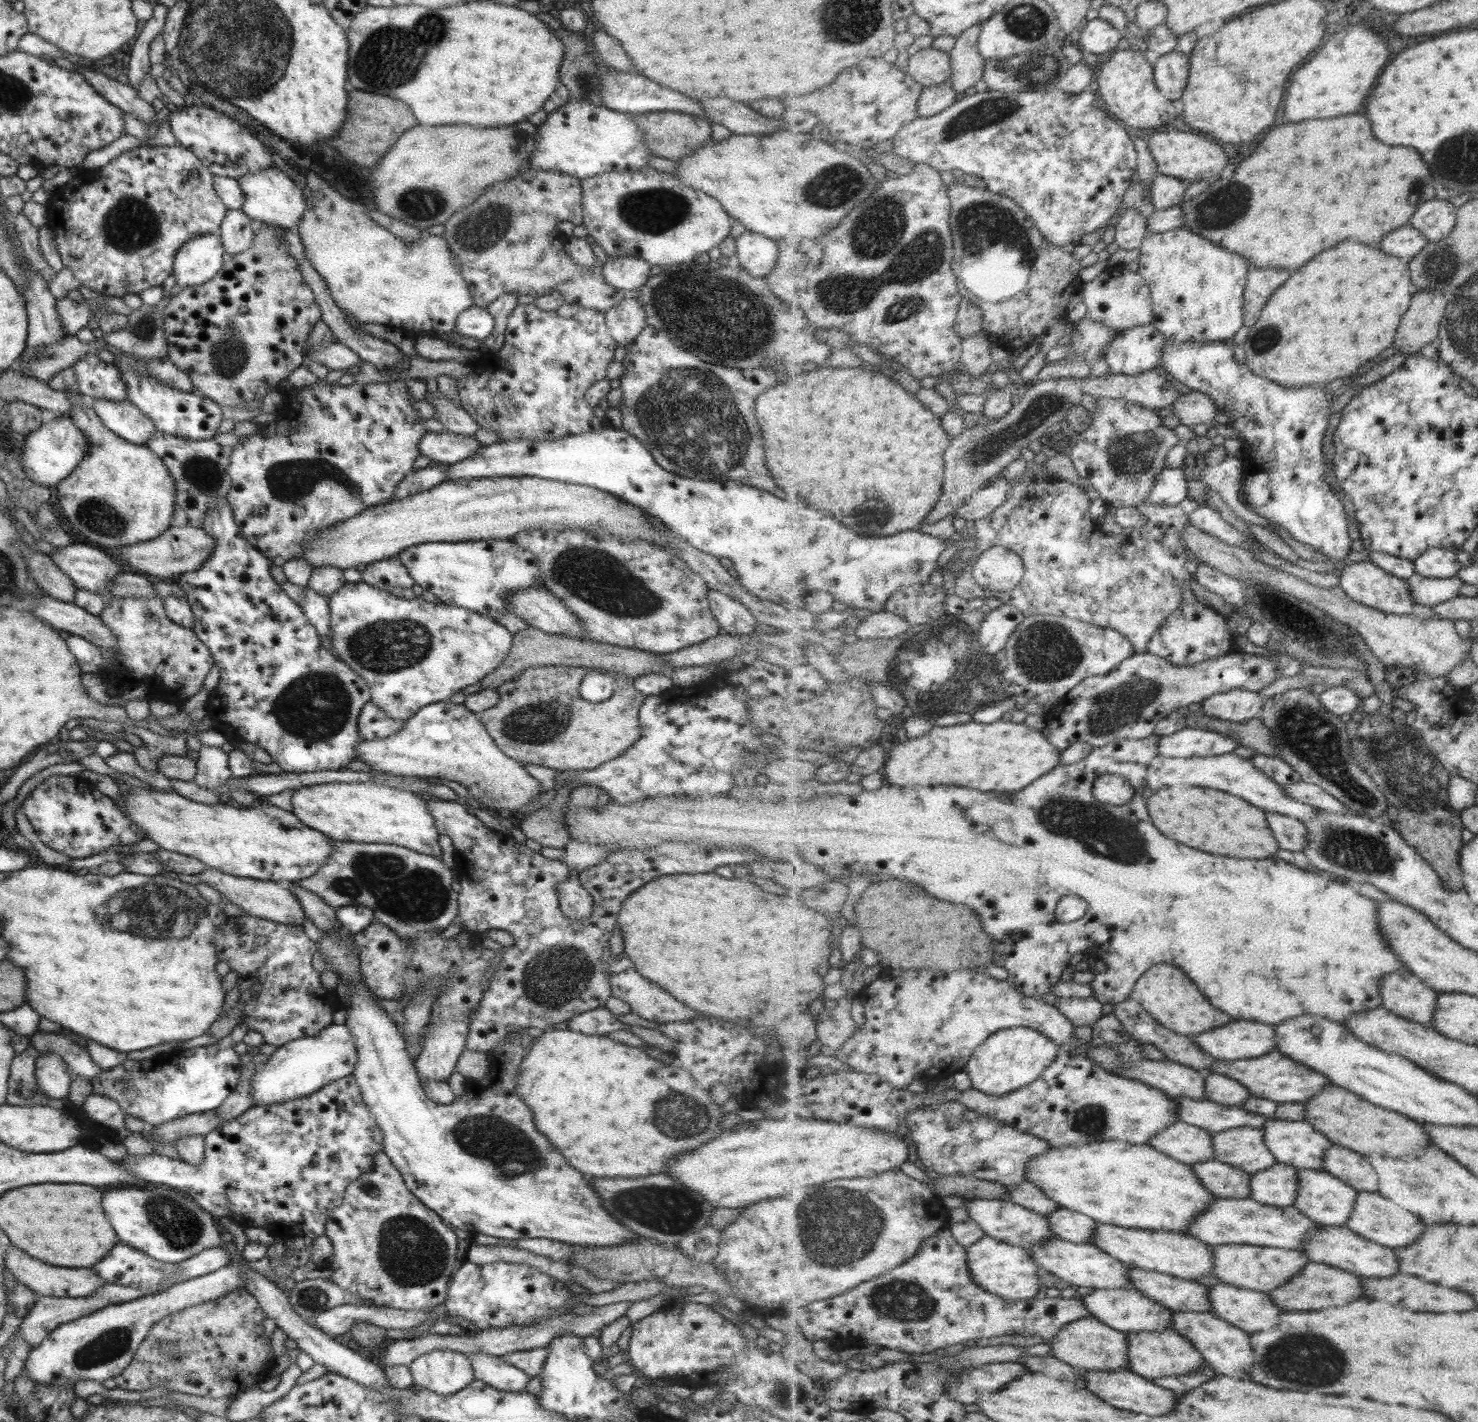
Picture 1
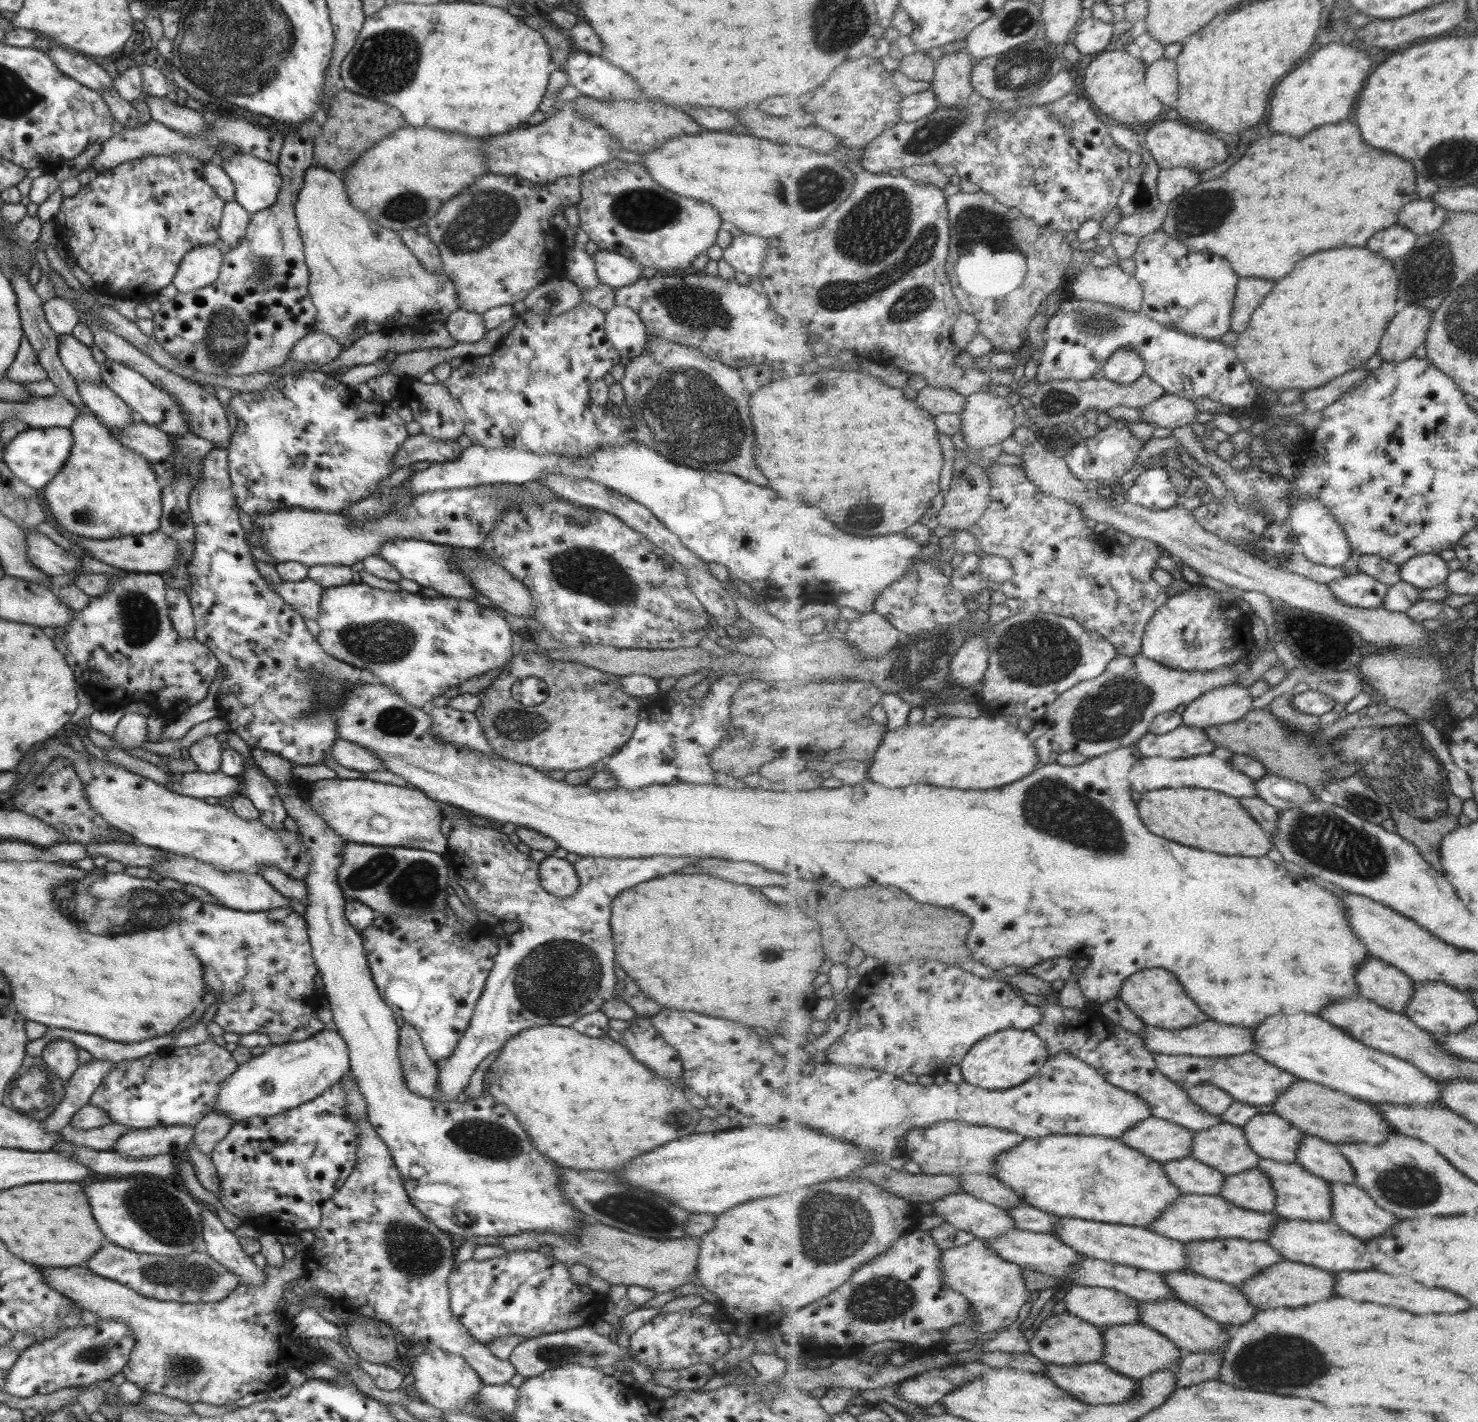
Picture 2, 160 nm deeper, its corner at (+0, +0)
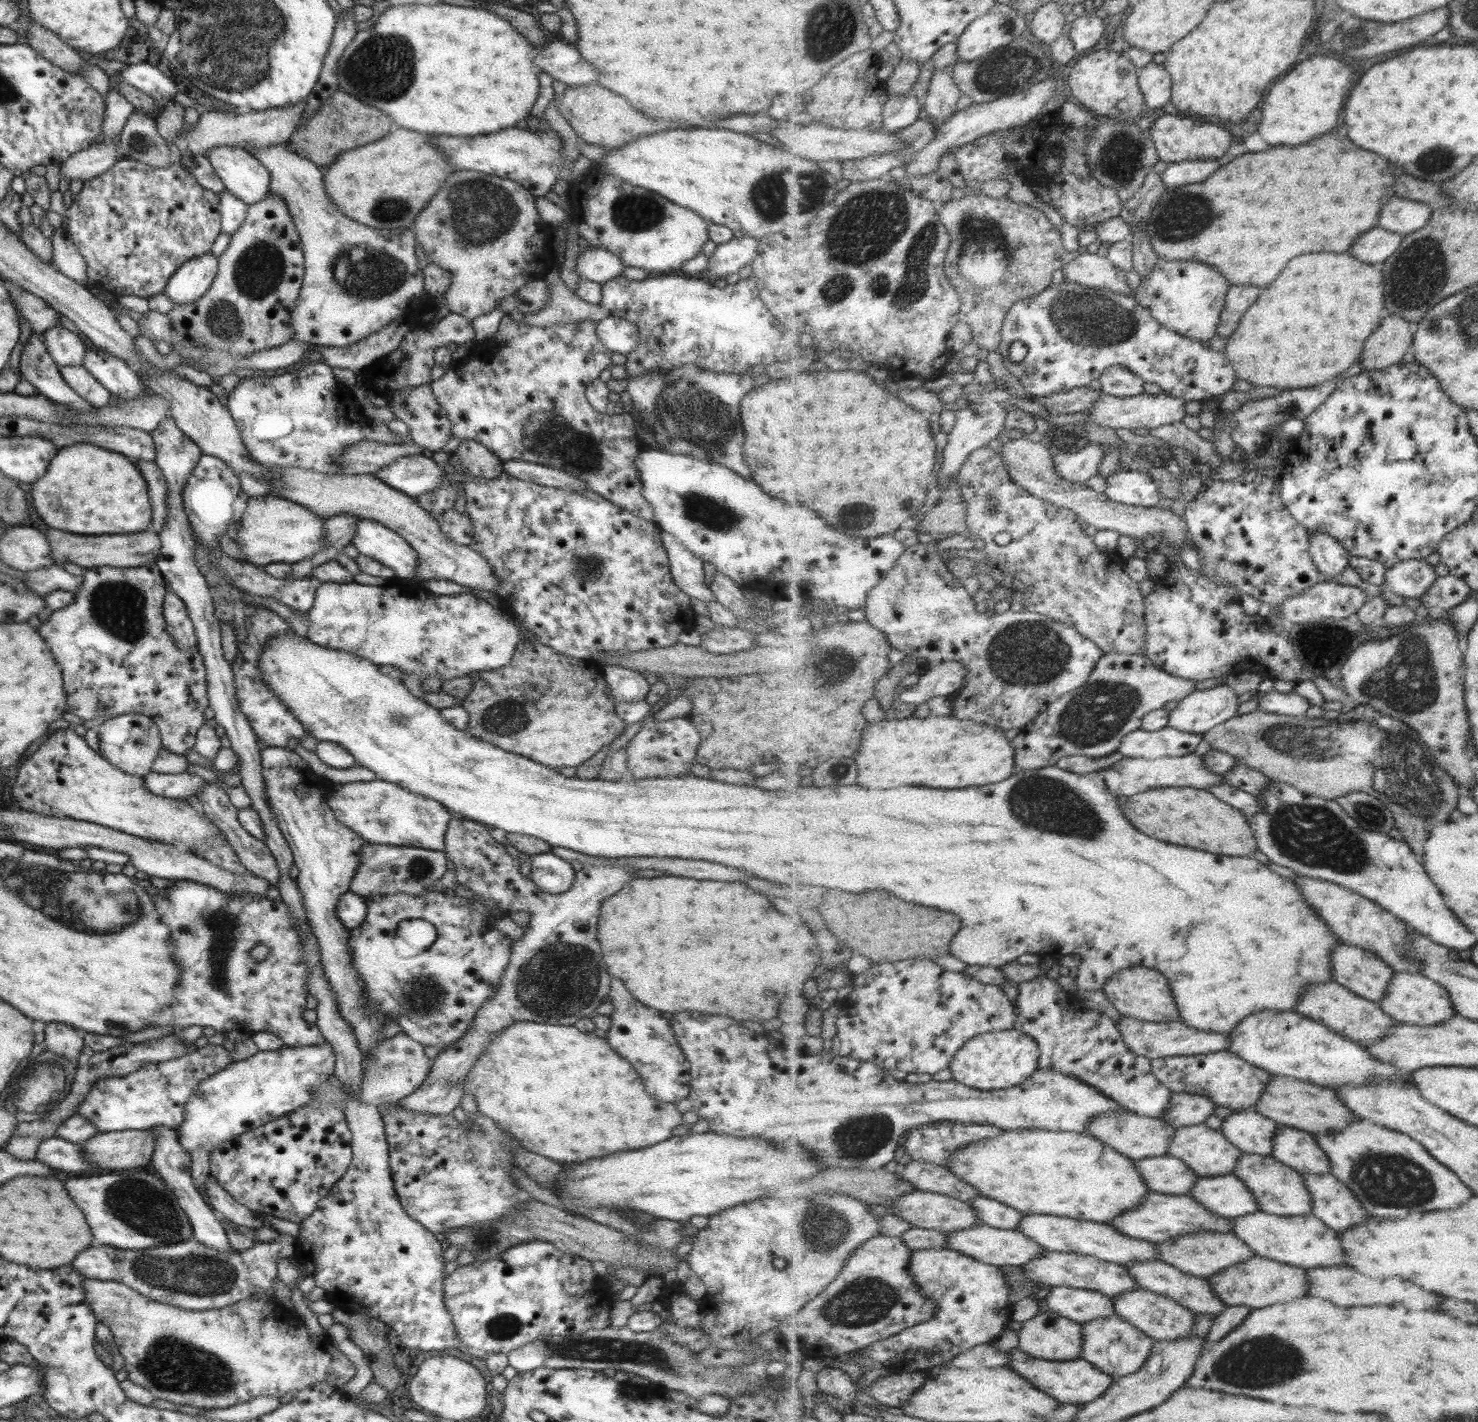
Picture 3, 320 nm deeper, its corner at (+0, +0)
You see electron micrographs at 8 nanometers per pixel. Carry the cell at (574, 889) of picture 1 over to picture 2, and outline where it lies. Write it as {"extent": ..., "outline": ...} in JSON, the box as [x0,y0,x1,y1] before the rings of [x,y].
{"extent":[538,855,578,899],"outline":[[[546,855],[538,862],[539,886],[559,899],[567,898],[578,889],[578,871],[577,865]]]}

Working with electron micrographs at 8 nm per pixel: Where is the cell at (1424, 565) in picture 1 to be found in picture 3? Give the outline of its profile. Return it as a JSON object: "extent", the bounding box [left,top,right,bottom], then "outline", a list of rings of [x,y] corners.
{"extent":[1383,559,1438,599],"outline":[[[1409,559],[1398,562],[1388,569],[1383,591],[1399,594],[1405,598],[1420,599],[1438,578],[1434,566],[1424,559]]]}

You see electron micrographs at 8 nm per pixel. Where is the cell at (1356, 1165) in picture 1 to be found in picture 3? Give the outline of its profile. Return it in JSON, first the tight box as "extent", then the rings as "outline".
{"extent":[1273,1125,1334,1174],"outline":[[[1283,1125],[1275,1136],[1273,1157],[1302,1173],[1334,1174],[1330,1156],[1309,1131]]]}

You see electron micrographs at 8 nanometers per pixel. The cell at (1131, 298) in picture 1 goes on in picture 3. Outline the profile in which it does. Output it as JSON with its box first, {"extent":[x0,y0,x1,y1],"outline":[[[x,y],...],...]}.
{"extent":[1062,253,1130,296],"outline":[[[1081,253],[1062,268],[1066,279],[1087,288],[1107,289],[1130,296],[1126,271],[1117,268],[1109,258],[1096,253]]]}

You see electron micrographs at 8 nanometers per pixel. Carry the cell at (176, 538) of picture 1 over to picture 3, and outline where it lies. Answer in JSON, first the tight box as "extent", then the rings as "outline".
{"extent":[42,527,160,568],"outline":[[[48,527],[42,530],[49,545],[50,557],[56,565],[66,562],[77,564],[81,568],[110,566],[117,568],[133,568],[155,562],[160,553],[160,540],[157,533],[145,530],[127,534],[102,534],[87,536],[66,533]]]}

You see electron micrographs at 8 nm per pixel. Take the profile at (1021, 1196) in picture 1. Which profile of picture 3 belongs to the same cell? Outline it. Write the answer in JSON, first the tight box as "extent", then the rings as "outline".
{"extent":[898,1160,983,1202],"outline":[[[911,1160],[905,1166],[899,1167],[898,1174],[922,1192],[945,1194],[962,1199],[963,1202],[983,1197],[979,1189],[953,1175],[950,1168],[938,1164]]]}

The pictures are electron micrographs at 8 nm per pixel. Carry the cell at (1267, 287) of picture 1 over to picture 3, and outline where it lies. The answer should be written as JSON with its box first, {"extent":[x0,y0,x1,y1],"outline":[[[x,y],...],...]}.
{"extent":[1218,285,1261,337],"outline":[[[1233,285],[1227,294],[1226,308],[1222,312],[1222,322],[1218,326],[1218,334],[1230,337],[1242,321],[1243,315],[1257,302],[1261,296],[1261,288],[1257,286]]]}

